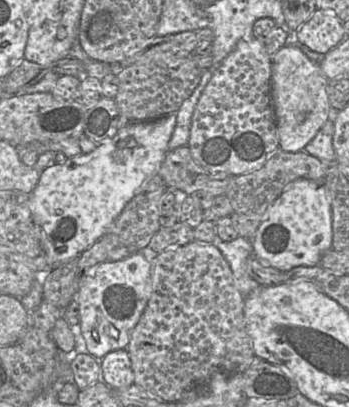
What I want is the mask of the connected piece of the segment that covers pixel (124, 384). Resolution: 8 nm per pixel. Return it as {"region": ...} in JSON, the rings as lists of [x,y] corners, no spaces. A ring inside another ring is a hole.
{"region":[[[127,349],[111,351],[101,359],[101,380],[112,390],[126,389],[134,383]]]}

